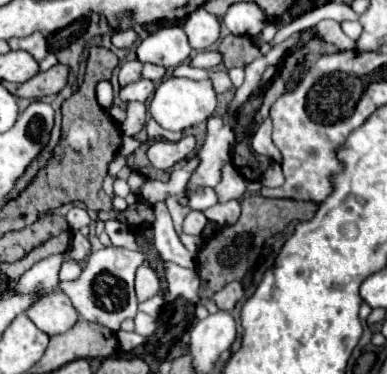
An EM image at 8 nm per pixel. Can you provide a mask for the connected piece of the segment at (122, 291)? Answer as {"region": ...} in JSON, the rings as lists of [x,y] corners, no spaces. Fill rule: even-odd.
{"region":[[[118,246],[94,250],[88,256],[88,262],[84,264],[82,276],[74,282],[62,282],[60,290],[72,300],[74,308],[84,320],[98,322],[118,332],[120,322],[126,318],[134,318],[138,312],[138,300],[134,292],[134,272],[140,264],[146,262],[146,258],[148,258],[148,246],[142,246],[140,250],[128,250]],[[120,300],[124,300],[124,306],[120,306]]]}

